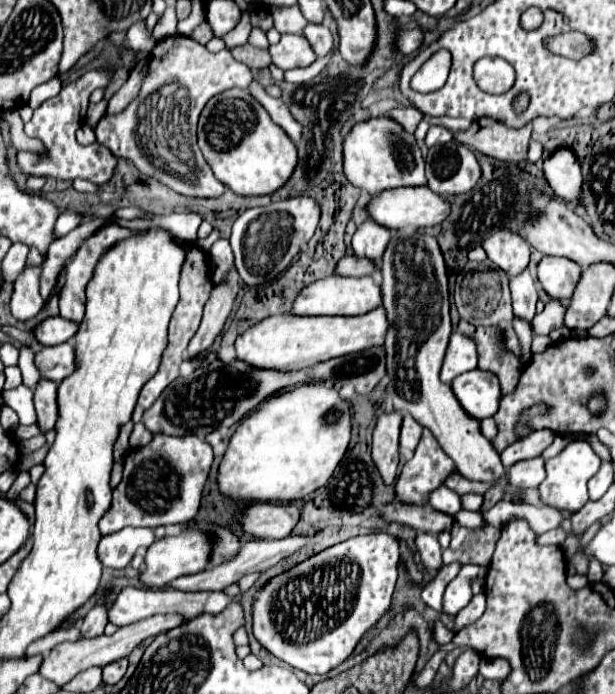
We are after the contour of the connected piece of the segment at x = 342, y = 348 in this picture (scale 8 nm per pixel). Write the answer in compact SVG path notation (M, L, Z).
M382 307L358 317L296 317L292 313L282 313L266 317L244 331L236 339L236 355L240 361L254 369L276 369L284 373L294 373L334 357L382 345L386 329L388 321Z

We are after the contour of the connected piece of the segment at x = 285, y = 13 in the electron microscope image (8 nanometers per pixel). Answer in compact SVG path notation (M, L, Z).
M298 5L286 7L286 9L282 9L282 13L280 11L274 13L274 19L276 19L276 29L280 33L302 33L302 29L308 23Z

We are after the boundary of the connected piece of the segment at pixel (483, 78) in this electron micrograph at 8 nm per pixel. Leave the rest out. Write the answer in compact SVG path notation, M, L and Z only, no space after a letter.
M484 57L474 67L474 79L478 81L478 87L482 91L500 95L500 93L506 93L514 85L516 73L514 73L514 67L510 67L504 59Z

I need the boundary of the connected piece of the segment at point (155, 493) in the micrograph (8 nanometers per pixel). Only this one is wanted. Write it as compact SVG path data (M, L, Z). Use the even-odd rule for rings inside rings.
M154 435L154 441L150 445L130 451L124 461L124 479L114 489L112 507L100 519L102 535L116 533L128 525L156 529L160 525L190 523L198 513L212 459L212 447L194 435Z

